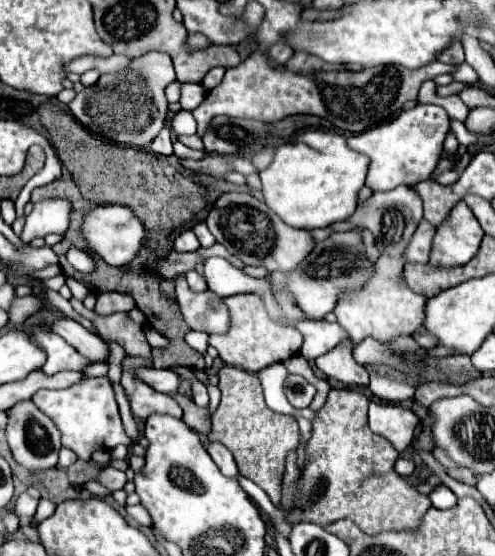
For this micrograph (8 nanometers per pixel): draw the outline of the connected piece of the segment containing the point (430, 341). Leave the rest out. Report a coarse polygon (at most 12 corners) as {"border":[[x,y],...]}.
{"border":[[425,327],[415,331],[413,337],[421,347],[437,345],[437,339],[433,339]]}

